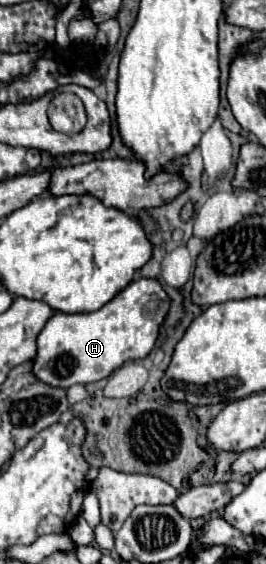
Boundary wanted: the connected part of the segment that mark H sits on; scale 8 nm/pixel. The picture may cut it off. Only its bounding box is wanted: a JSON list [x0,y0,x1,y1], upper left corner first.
[31,278,169,388]

